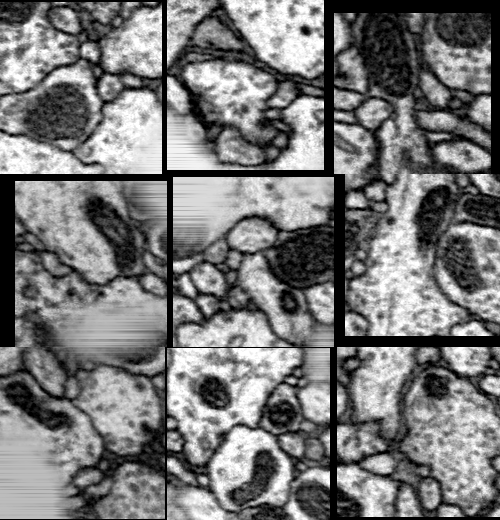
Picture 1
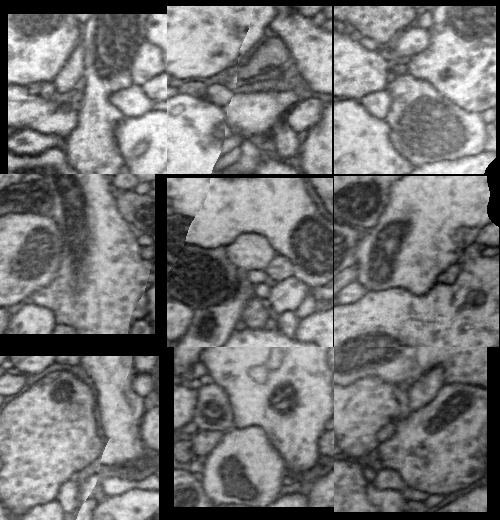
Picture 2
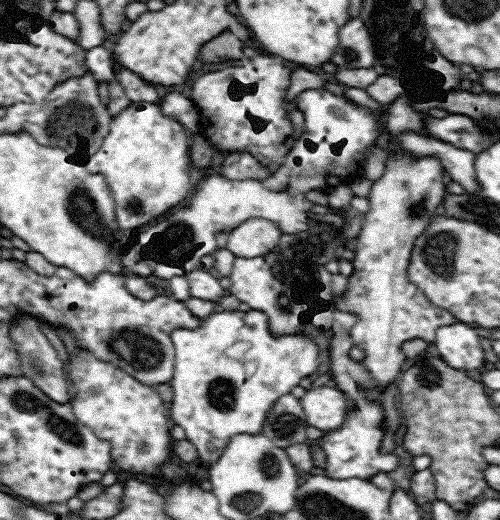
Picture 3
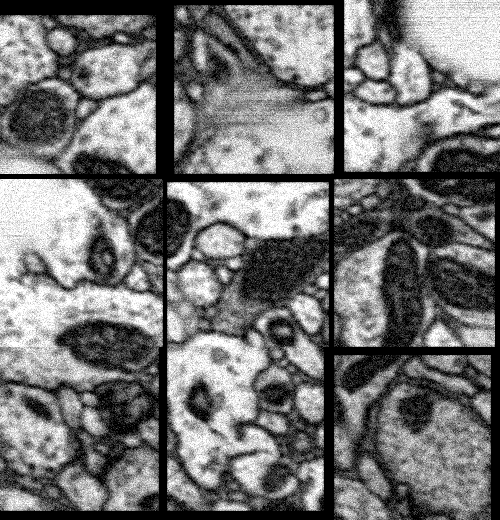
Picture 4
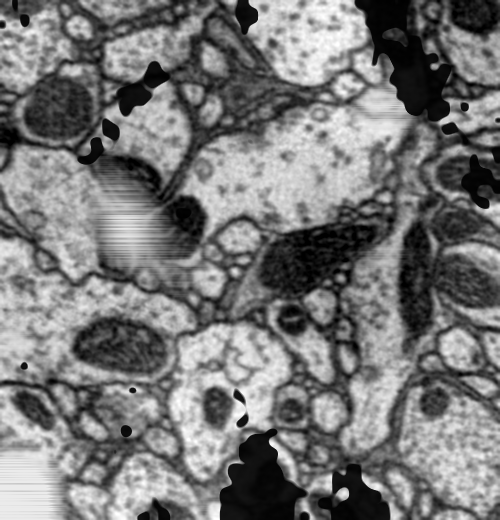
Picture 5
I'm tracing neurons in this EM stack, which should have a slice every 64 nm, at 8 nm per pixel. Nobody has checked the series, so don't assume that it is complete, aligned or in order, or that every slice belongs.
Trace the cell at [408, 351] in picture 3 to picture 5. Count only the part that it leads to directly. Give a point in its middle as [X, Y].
[431, 363]

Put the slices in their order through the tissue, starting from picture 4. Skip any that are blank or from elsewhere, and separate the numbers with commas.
4, 5, 2, 1, 3

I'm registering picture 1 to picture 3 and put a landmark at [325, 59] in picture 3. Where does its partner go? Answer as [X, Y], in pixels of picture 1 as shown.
[318, 65]

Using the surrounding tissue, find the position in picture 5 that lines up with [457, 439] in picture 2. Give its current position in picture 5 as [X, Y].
[24, 435]

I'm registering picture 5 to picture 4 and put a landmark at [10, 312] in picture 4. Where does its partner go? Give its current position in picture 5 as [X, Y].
[23, 312]

